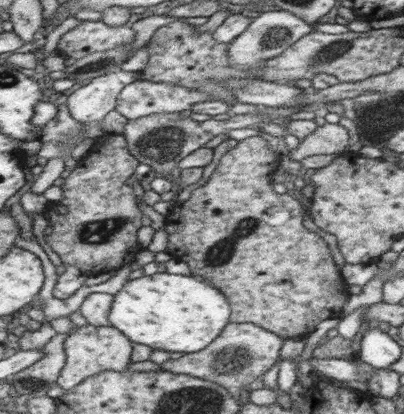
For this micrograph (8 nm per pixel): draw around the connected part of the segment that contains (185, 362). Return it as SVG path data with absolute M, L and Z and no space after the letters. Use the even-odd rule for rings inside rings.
M231 323L222 331L223 337L219 337L215 345L203 349L203 353L191 353L179 359L167 359L159 365L159 369L219 382L232 394L245 397L251 388L260 386L260 378L267 377L267 373L271 373L271 369L279 365L279 360L283 357L283 337L251 323Z

